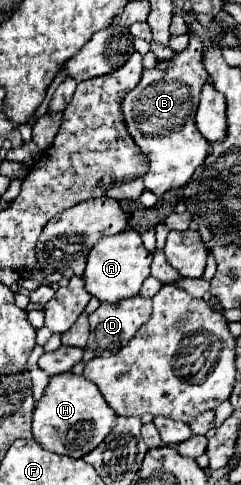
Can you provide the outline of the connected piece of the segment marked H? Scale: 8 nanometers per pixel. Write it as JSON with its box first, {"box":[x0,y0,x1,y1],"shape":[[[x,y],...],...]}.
{"box":[33,373,117,457],"shape":[[[59,373],[49,379],[49,385],[35,405],[33,413],[33,439],[43,447],[59,455],[83,457],[93,451],[115,427],[117,415],[103,399],[95,383],[75,373]]]}

